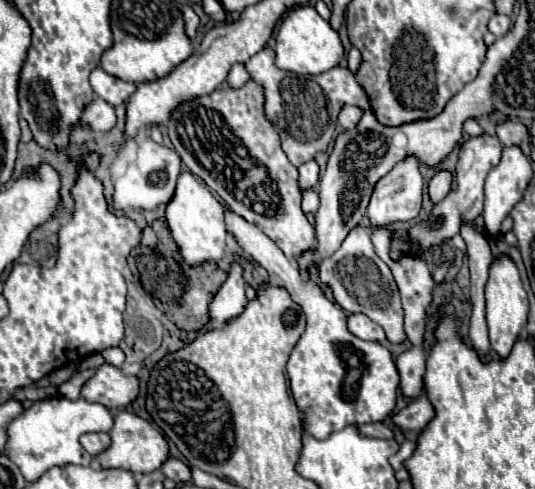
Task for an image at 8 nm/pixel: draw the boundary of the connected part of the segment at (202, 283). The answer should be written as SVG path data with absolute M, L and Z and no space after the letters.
M142 248L136 256L136 266L140 272L142 286L152 298L158 298L160 304L168 306L168 312L176 320L174 324L186 332L198 332L208 324L208 304L216 296L218 288L226 280L226 272L220 270L216 264L206 264L200 268L180 268L178 262L162 258L156 250Z

